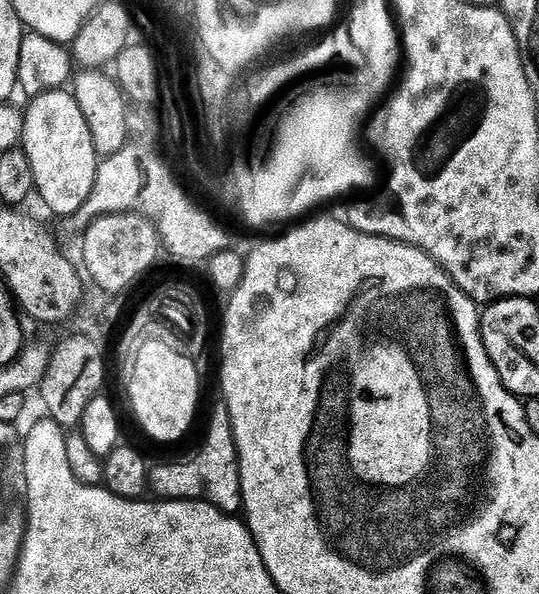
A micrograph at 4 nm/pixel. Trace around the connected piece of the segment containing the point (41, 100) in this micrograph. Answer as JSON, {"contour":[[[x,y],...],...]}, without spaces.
{"contour":[[[61,89],[59,91],[47,91],[35,96],[32,103],[23,112],[24,117],[24,137],[22,140],[22,150],[26,157],[30,157],[30,167],[34,173],[36,182],[35,190],[38,195],[44,198],[44,203],[56,215],[75,216],[80,211],[82,205],[90,197],[94,189],[96,180],[96,169],[98,166],[98,156],[94,149],[94,137],[90,137],[90,125],[86,125],[86,113],[82,111],[82,105],[76,100],[75,94],[71,90]]]}

